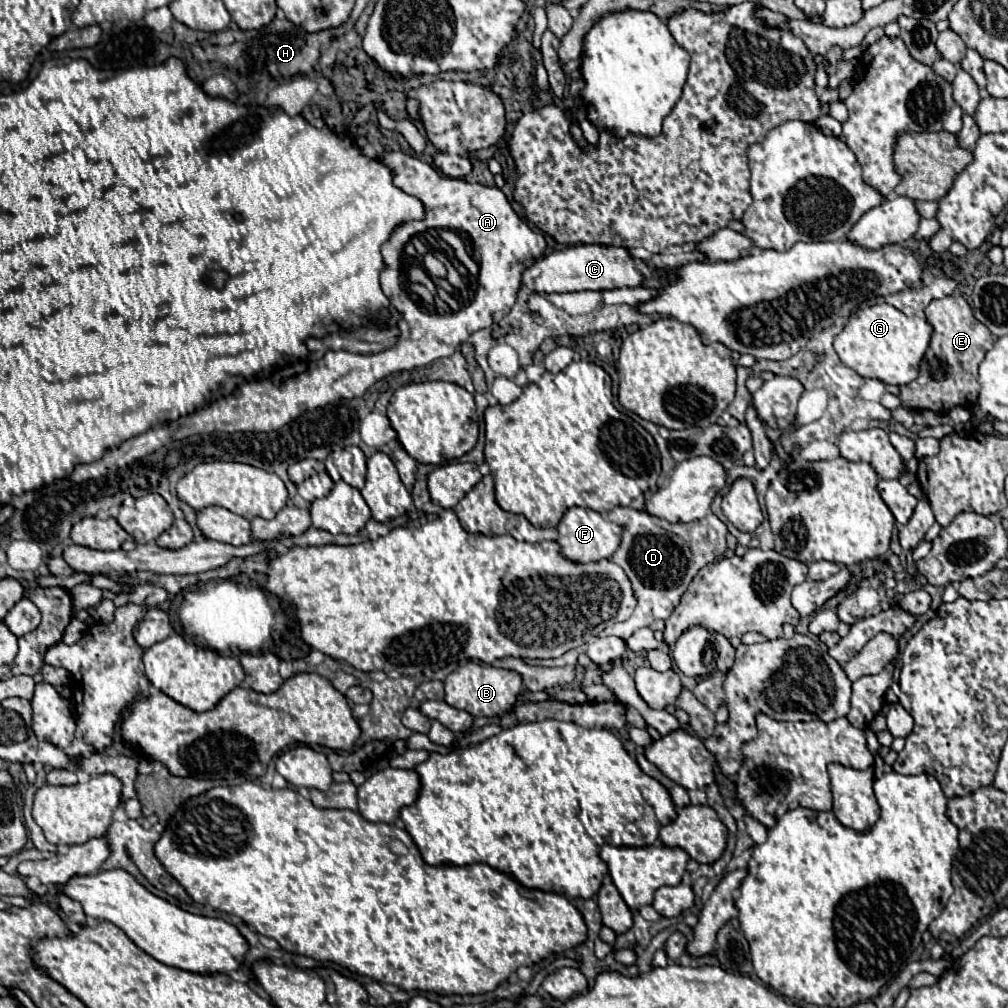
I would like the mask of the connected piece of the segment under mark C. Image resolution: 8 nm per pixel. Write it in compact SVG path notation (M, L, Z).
M571 246L561 252L555 252L547 258L535 260L531 268L523 272L523 284L533 292L581 292L581 290L611 290L611 288L629 288L645 282L645 276L635 268L633 256L627 248L619 246Z

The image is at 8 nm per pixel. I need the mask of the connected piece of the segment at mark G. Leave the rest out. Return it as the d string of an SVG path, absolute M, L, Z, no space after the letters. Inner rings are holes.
M875 304L851 314L843 332L835 338L835 352L841 362L863 378L877 378L885 384L909 384L917 378L919 362L931 340L931 324L919 316L905 316L891 304Z

